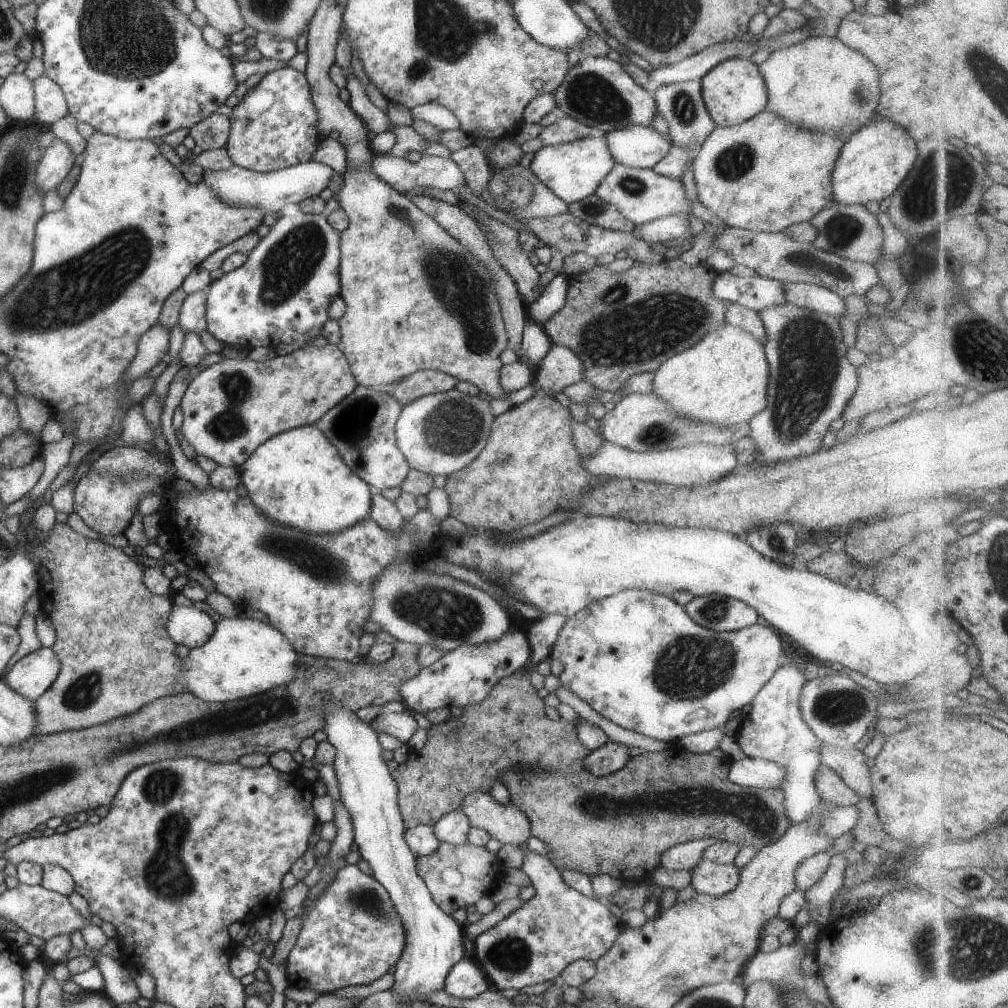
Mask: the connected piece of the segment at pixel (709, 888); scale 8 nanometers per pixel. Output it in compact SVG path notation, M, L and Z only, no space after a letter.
M702 859L692 869L691 886L697 893L718 898L736 888L740 878L740 868L732 864Z

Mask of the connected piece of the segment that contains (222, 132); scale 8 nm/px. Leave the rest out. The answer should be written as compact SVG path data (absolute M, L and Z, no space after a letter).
M213 115L204 117L204 120L195 124L189 134L194 138L195 144L202 150L222 148L227 144L231 129L229 117Z

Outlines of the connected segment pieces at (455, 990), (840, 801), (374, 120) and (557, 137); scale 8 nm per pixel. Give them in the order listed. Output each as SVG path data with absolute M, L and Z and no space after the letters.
M462 958L452 966L452 970L446 976L444 987L448 996L454 996L460 1000L476 998L488 989L488 978L484 970L468 958Z
M820 764L814 774L814 786L823 802L836 807L855 806L861 799L857 792L846 786L837 772L824 764Z
M352 69L348 74L346 87L351 94L348 104L362 119L371 137L380 134L380 132L388 131L388 128L392 126L392 122L387 112L372 104L370 98L365 95L364 88L366 86L364 86L364 82L358 80L358 76L354 74Z
M560 114L560 118L554 124L542 128L537 137L544 142L544 145L553 145L602 135L603 133L597 128L586 126L578 119L574 120L570 116Z

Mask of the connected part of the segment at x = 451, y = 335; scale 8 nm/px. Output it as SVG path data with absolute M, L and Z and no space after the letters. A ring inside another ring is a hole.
M347 168L342 177L344 182L336 194L338 194L339 208L342 208L348 216L349 225L344 232L340 233L340 297L346 303L346 313L339 320L342 338L337 347L348 359L355 382L368 387L389 387L390 384L404 380L416 370L430 369L446 372L460 381L472 382L484 394L488 392L488 396L494 399L506 396L508 393L502 390L499 383L499 372L503 365L499 358L500 354L507 349L508 334L506 334L505 322L498 296L496 296L496 284L492 284L492 276L488 268L480 260L476 260L476 256L468 248L464 248L464 244L460 244L456 238L448 234L447 230L437 224L432 216L422 212L408 194L402 194L384 180L380 180L374 174L373 168Z

